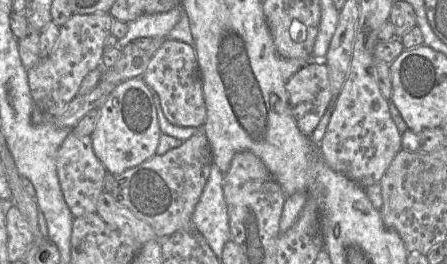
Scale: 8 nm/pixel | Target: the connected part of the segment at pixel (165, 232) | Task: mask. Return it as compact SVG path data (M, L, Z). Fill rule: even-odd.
M200 129L179 147L162 155L154 155L142 164L115 175L115 186L111 193L119 204L149 224L158 239L167 239L191 221L192 214L209 178L213 162L211 145L204 130Z

